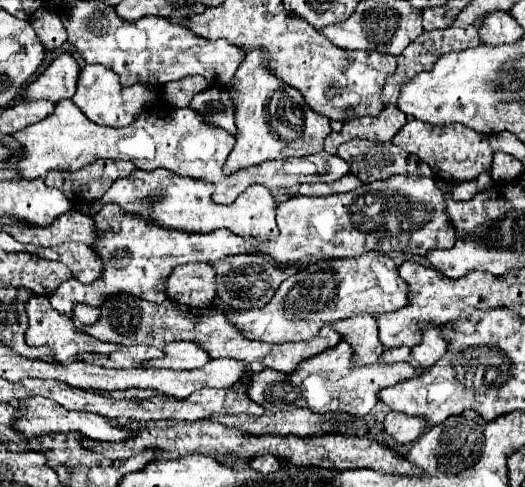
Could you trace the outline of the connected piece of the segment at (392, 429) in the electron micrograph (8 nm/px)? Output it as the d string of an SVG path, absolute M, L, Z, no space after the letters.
M389 412L385 418L385 432L395 438L401 444L415 442L423 432L427 424L421 420L421 416L405 416L401 412Z

